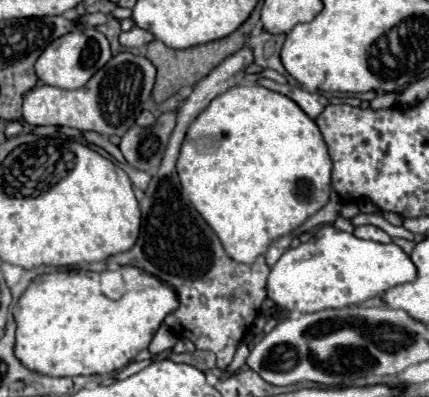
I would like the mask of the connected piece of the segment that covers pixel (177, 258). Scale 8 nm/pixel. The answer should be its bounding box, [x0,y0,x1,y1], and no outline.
[128,47,270,369]

